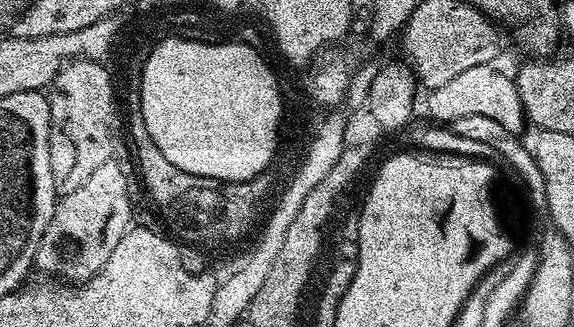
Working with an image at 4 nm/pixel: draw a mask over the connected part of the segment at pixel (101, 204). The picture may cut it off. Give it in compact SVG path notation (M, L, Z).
M112 159L101 163L77 191L69 191L58 198L53 219L41 235L41 243L33 262L40 274L54 275L67 283L82 283L105 267L113 247L132 228L131 189L127 186L127 173Z

